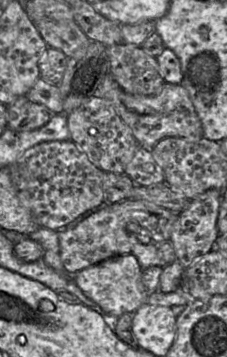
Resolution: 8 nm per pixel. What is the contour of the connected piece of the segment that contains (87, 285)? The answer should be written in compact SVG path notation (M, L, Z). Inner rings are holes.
M123 254L109 258L96 265L85 268L74 275L72 280L80 290L93 300L104 314L119 317L123 314L133 314L145 303L172 306L186 306L192 300L181 289L170 293L159 290L149 294L142 283L142 271L137 258L132 254Z

